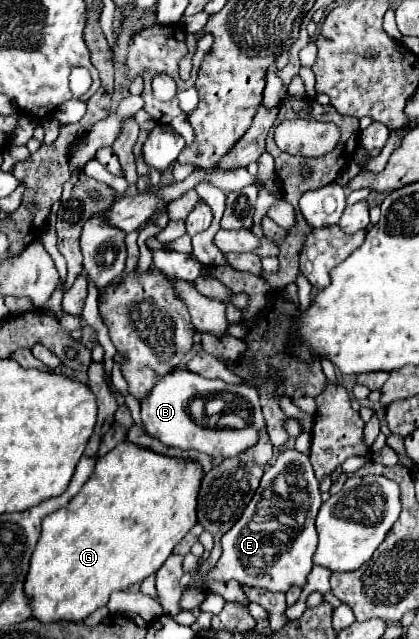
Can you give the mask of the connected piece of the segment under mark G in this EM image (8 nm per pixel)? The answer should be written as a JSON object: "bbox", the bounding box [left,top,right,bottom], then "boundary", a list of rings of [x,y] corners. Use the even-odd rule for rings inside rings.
{"bbox":[24,442,202,622],"boundary":[[[120,442],[106,456],[98,458],[94,474],[64,508],[42,520],[42,534],[30,558],[24,594],[30,600],[32,616],[38,622],[80,622],[94,610],[108,604],[114,590],[128,590],[154,574],[172,554],[174,546],[196,524],[196,496],[202,468],[192,460],[168,458],[140,448],[132,442]]]}

